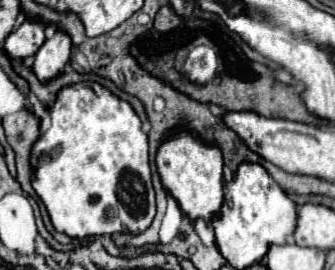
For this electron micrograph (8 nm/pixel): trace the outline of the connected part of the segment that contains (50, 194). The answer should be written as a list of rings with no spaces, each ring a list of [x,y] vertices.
[[[77,83],[77,85],[61,89],[57,101],[51,105],[49,111],[51,111],[51,127],[45,133],[41,133],[39,141],[35,143],[35,147],[31,151],[31,163],[33,163],[33,189],[41,197],[41,201],[45,203],[47,211],[51,215],[53,227],[59,233],[65,233],[73,239],[83,239],[83,237],[93,237],[93,235],[113,235],[113,233],[131,233],[131,235],[143,233],[153,223],[153,217],[155,217],[155,191],[153,191],[153,185],[151,185],[147,135],[141,129],[141,119],[135,115],[133,107],[129,103],[121,101],[119,97],[111,95],[99,83]]]

